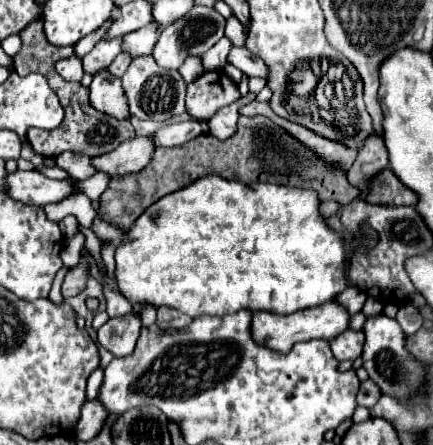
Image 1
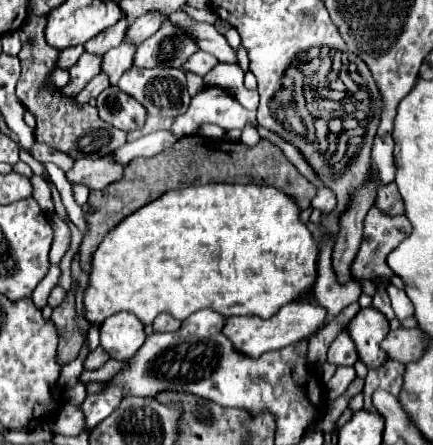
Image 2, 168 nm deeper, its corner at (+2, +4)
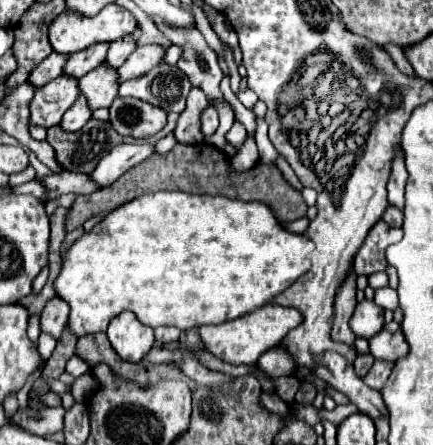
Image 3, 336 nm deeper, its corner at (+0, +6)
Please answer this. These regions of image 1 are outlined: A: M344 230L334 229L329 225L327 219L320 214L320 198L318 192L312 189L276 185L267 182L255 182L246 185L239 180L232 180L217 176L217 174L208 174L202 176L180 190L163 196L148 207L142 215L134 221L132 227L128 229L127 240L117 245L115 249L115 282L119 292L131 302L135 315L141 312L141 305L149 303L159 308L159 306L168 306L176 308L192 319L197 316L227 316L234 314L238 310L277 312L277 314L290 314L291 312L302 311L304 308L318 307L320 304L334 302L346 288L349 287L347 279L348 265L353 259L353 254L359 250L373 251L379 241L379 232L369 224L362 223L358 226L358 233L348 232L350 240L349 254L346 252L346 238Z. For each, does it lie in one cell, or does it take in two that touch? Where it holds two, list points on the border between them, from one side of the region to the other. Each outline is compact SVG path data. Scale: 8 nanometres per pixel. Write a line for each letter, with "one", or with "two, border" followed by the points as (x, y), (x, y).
A: one

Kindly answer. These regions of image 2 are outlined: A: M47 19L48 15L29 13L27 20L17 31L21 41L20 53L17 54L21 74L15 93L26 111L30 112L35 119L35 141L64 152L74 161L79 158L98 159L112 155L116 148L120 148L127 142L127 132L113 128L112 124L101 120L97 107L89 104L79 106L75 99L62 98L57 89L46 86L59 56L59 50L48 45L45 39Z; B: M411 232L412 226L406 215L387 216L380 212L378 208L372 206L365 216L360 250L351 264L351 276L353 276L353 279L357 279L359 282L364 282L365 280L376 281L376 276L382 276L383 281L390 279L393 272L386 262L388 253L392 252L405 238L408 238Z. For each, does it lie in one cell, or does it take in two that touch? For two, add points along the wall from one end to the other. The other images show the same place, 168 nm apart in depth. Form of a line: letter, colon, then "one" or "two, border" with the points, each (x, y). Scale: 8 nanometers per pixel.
A: one
B: one

